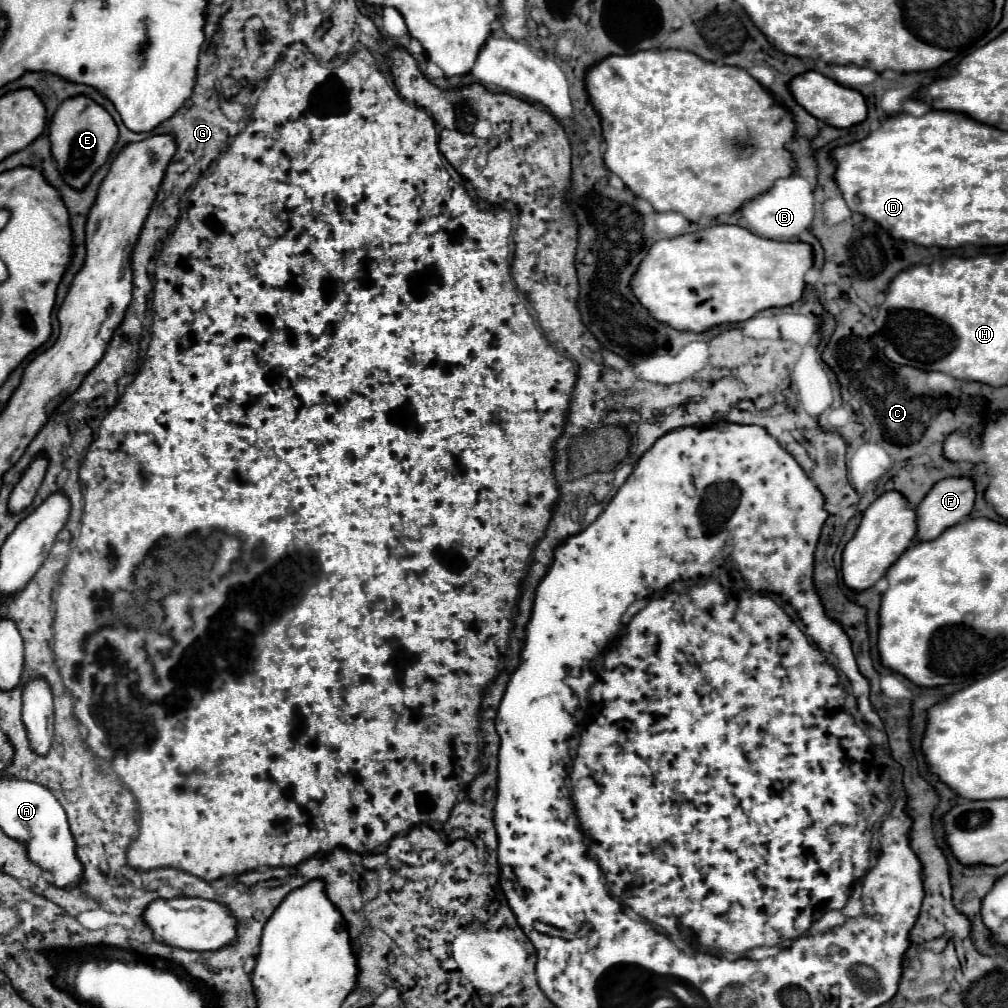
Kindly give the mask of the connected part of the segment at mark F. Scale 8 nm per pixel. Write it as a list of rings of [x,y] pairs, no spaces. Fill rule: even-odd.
[[[949,477],[939,481],[917,505],[917,541],[931,541],[945,529],[967,519],[975,503],[973,481]]]

